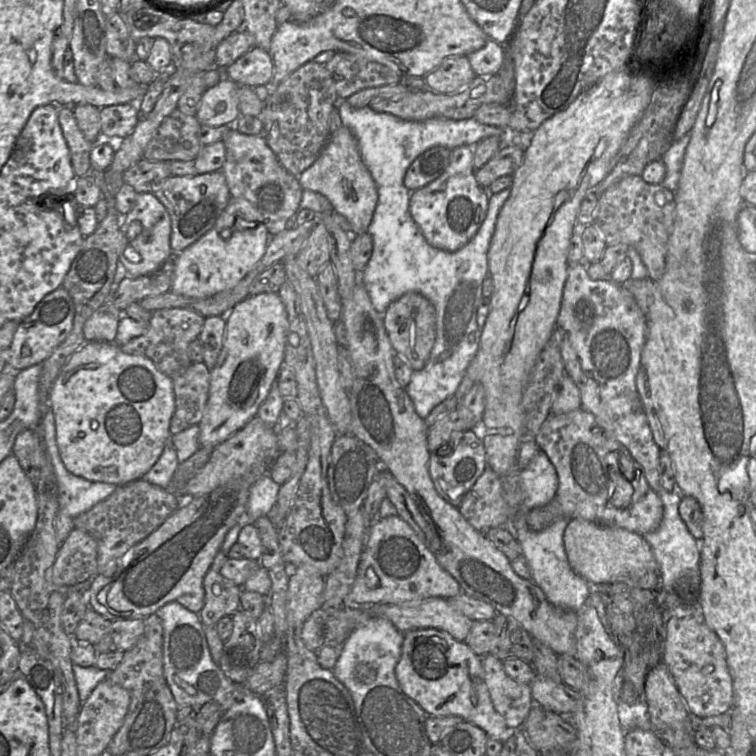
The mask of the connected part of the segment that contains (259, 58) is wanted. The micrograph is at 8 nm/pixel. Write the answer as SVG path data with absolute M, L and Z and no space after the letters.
M254 46L224 69L224 76L240 85L267 85L274 74L274 63L269 51Z

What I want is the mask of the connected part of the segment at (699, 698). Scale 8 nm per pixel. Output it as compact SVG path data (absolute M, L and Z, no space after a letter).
M701 614L672 615L666 624L666 640L663 662L671 672L675 684L690 713L698 718L710 717L729 712L733 705L733 684L726 659L724 645L718 635L711 630Z

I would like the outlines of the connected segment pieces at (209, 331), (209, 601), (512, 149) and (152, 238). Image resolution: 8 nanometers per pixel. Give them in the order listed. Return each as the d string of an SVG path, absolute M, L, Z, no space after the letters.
M210 316L205 318L199 339L203 346L203 363L212 370L222 350L226 328L226 316Z
M218 551L203 579L205 601L199 616L204 626L216 626L222 617L231 617L240 609L243 586L235 584L221 574L221 568L228 558L227 554Z
M521 132L521 147L512 145L499 150L486 164L475 173L477 182L489 187L495 180L504 175L513 175L522 165L526 150L532 143L535 132Z
M140 193L132 210L121 221L119 260L127 275L138 277L155 272L174 252L170 247L171 219L153 193Z

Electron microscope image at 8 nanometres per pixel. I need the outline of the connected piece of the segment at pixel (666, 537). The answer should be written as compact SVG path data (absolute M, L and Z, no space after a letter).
M675 484L673 491L668 492L663 487L657 492L663 503L663 518L657 530L645 534L643 537L650 544L657 561L660 575L659 589L663 592L673 591L675 586L686 576L699 575L700 544L689 532L685 522L679 514L679 503L683 493Z

